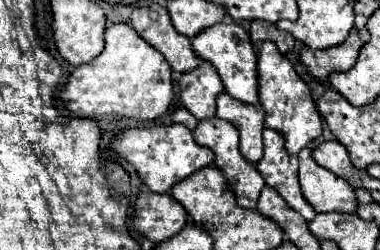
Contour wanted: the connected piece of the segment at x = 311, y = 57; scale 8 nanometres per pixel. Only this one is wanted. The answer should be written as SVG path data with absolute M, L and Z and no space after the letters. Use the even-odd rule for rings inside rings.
M353 27L349 37L347 37L347 41L337 45L337 47L329 47L329 49L323 49L323 51L305 47L301 51L301 61L303 61L303 65L307 67L307 71L313 77L327 79L327 75L333 73L333 71L347 71L347 69L351 69L355 65L355 61L357 61L361 45L363 43L359 39L359 33Z

